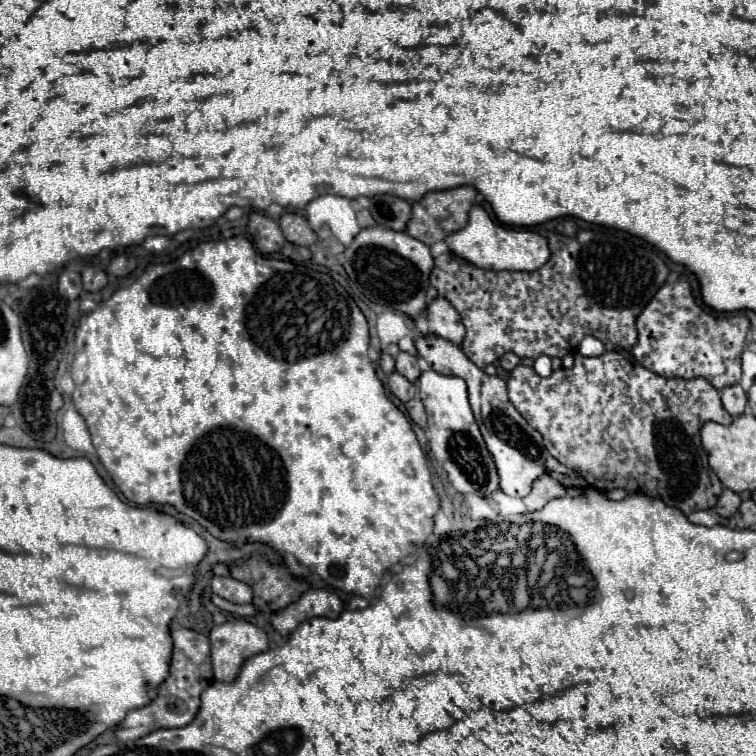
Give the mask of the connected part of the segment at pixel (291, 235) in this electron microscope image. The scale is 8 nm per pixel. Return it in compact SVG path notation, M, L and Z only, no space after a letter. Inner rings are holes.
M285 213L279 221L281 231L285 235L287 241L291 241L293 245L303 245L303 247L311 247L317 243L317 235L311 229L311 225L307 223L307 219L303 215L297 213Z

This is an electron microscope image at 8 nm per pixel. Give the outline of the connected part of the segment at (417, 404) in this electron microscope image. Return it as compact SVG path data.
M411 399L411 401L407 401L407 403L405 403L405 409L407 409L407 413L409 413L409 417L411 417L413 423L417 423L421 429L427 429L425 407L423 407L423 403L421 403L419 399Z

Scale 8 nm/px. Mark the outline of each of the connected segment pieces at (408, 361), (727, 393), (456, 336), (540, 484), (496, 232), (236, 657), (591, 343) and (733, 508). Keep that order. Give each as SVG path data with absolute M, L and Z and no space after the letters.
M399 353L399 357L397 357L397 371L403 375L403 377L407 377L411 383L415 383L417 379L419 379L419 375L421 375L421 369L419 369L419 365L417 365L417 359L415 357L411 357L409 353Z
M731 385L731 387L725 387L721 391L721 401L723 401L723 407L727 409L727 413L731 417L739 417L745 413L747 393L743 391L741 385Z
M437 297L429 307L421 312L419 317L425 317L427 331L431 335L443 337L443 339L451 341L453 345L461 345L461 341L465 337L465 327L461 323L459 313L447 299Z
M545 473L535 481L533 491L523 499L523 503L525 503L527 511L539 511L539 509L543 509L543 505L547 505L547 501L551 501L555 497L563 497L565 493L567 493L565 487L559 481L555 481L551 475Z
M481 205L471 209L469 223L461 231L445 237L445 243L455 257L463 257L463 261L469 265L479 265L479 269L487 271L535 271L545 265L551 255L545 237L535 231L515 229L499 223Z
M237 619L215 627L211 639L213 675L217 681L233 681L249 657L267 651L267 635L257 625Z
M585 337L581 341L581 345L579 345L579 353L583 357L597 357L597 355L603 355L603 351L605 351L603 343L599 339L595 339L595 337Z
M725 489L725 491L723 491L723 495L719 497L719 503L717 503L715 511L717 511L721 517L729 519L729 517L733 517L733 515L737 513L739 505L741 505L741 495L739 495L739 493L735 493L735 491Z

